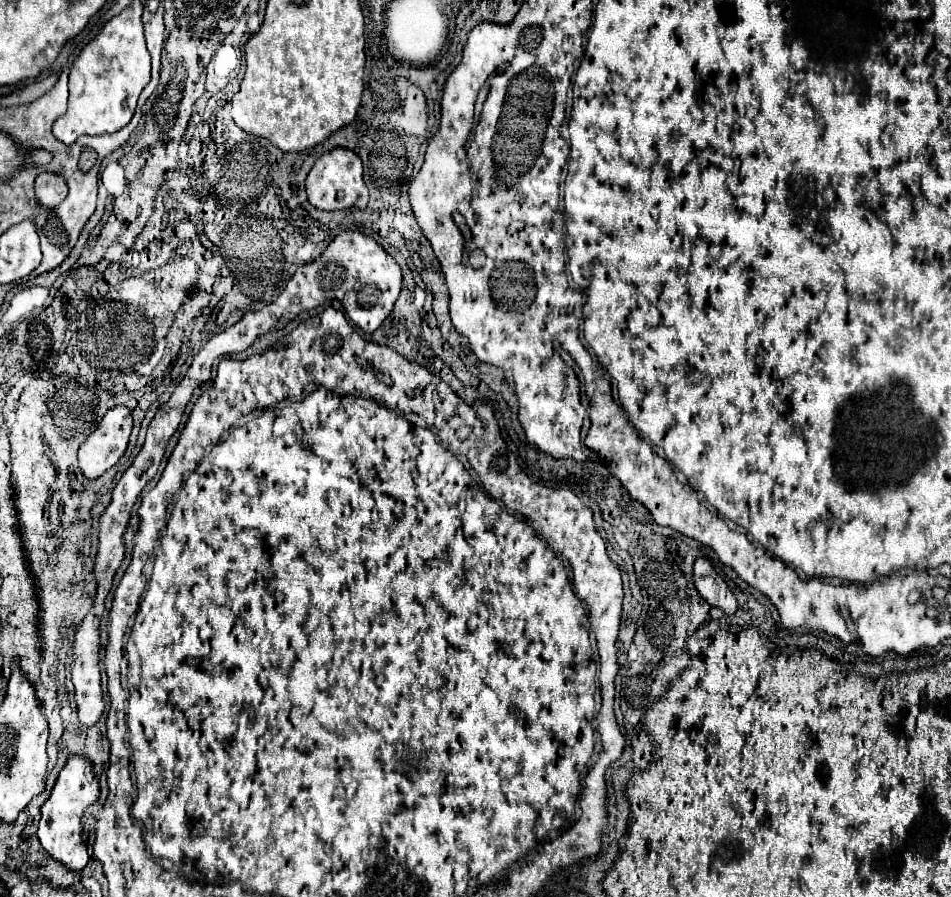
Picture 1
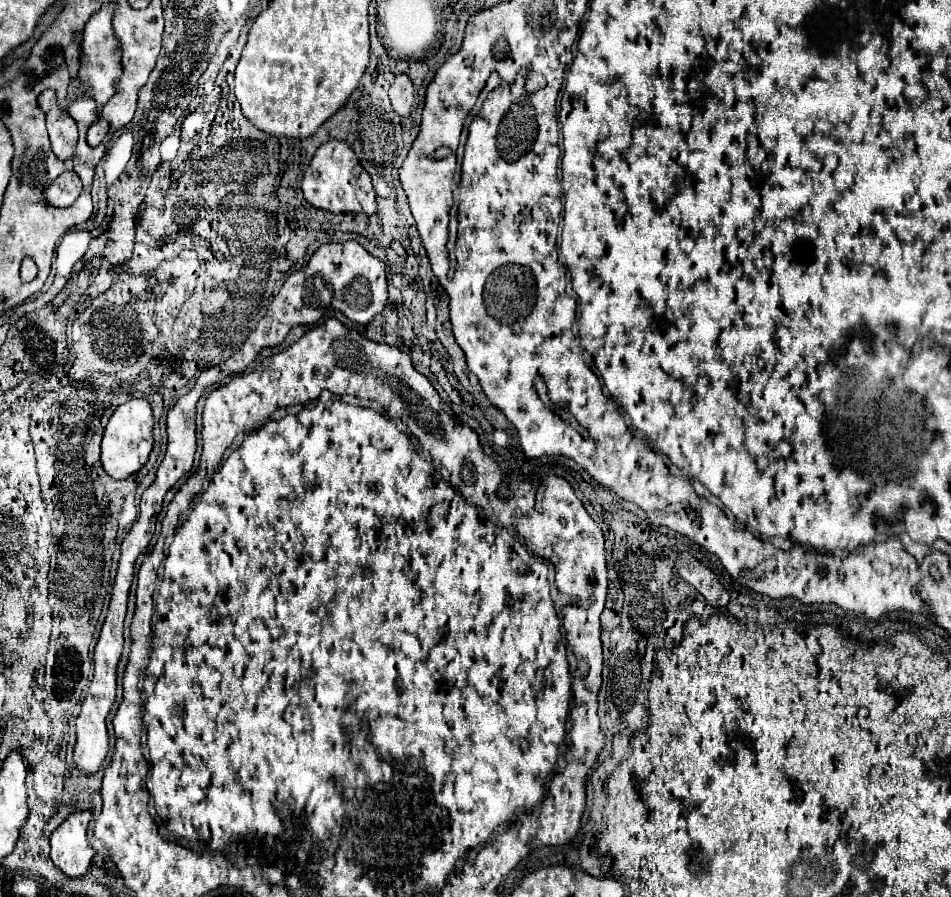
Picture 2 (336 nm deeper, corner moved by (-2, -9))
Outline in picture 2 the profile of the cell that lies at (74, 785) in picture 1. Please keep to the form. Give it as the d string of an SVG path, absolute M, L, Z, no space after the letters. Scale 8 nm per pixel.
M88 810L74 812L50 836L50 860L70 878L84 876L96 854L86 840L90 818Z

